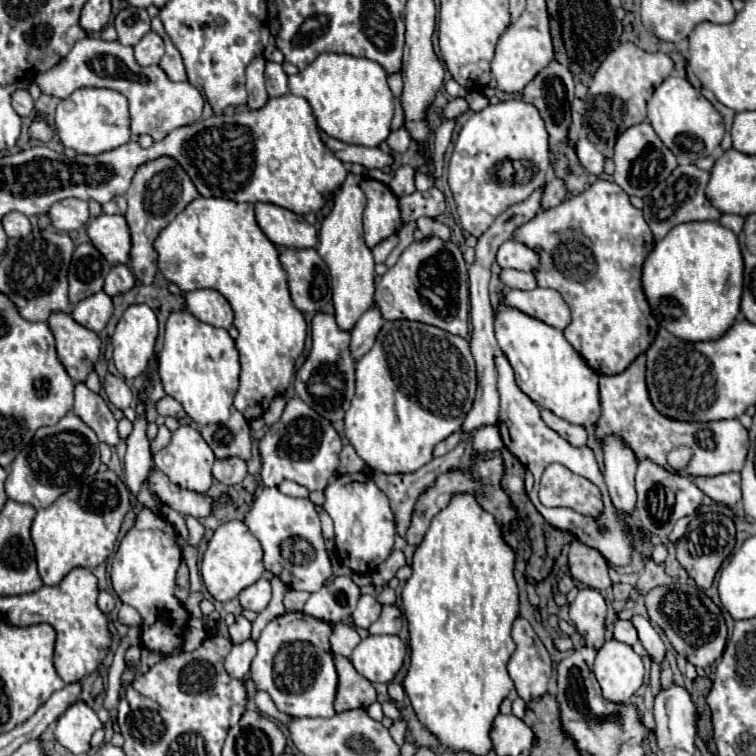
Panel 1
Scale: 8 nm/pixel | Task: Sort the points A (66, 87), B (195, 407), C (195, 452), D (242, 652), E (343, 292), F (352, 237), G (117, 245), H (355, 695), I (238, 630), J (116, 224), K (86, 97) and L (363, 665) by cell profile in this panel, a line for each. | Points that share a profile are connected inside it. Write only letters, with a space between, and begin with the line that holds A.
A
B
C
D
E F
G J
H
I
K
L

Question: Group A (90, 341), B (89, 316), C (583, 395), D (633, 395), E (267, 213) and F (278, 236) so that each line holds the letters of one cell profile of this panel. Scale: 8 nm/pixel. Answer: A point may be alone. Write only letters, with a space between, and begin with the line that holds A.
A
B
C
D
E F

